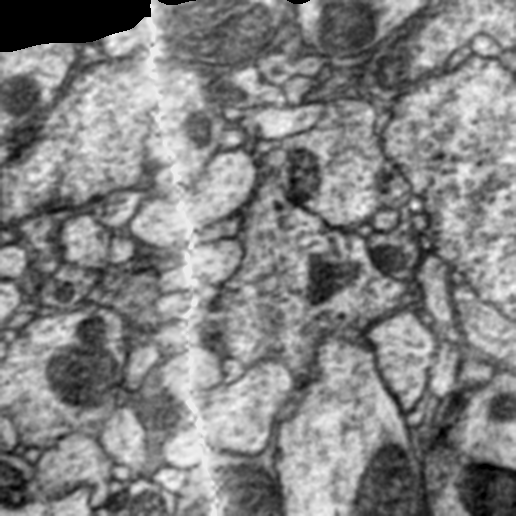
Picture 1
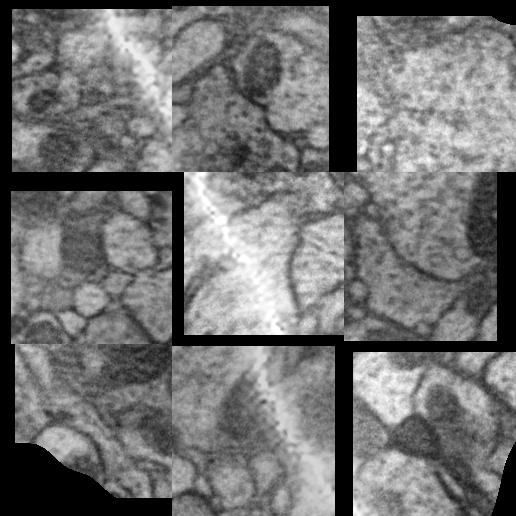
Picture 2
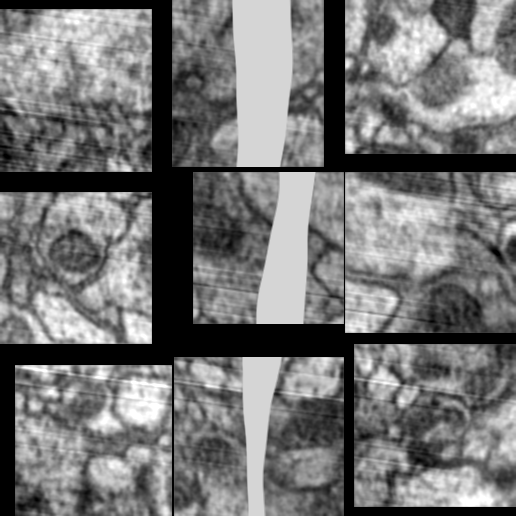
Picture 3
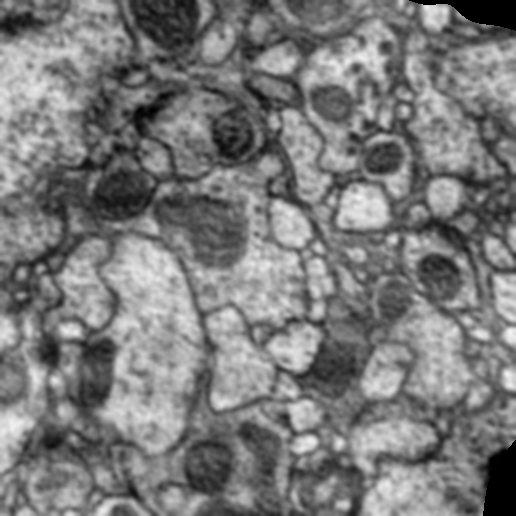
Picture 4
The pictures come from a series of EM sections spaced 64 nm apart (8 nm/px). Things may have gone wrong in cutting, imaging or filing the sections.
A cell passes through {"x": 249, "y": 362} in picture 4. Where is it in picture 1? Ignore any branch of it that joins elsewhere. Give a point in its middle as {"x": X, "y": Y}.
{"x": 238, "y": 422}

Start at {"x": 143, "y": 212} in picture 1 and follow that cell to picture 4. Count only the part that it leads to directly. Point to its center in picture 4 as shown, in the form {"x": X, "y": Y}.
{"x": 362, "y": 208}

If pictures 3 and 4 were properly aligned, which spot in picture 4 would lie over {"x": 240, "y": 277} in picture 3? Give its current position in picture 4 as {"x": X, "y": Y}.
{"x": 249, "y": 278}

